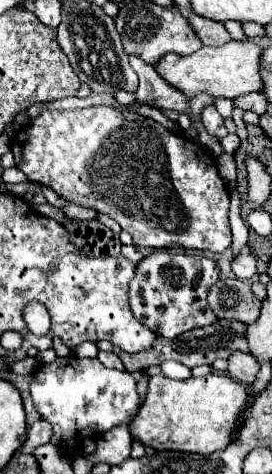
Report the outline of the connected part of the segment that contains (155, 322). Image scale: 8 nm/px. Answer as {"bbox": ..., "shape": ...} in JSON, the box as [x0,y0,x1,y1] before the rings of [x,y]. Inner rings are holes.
{"bbox":[129,252,219,338],"shape":[[[153,252],[137,264],[135,278],[129,284],[131,312],[141,324],[163,338],[175,338],[187,330],[203,328],[217,320],[207,304],[209,286],[217,278],[219,266],[209,258]]]}

